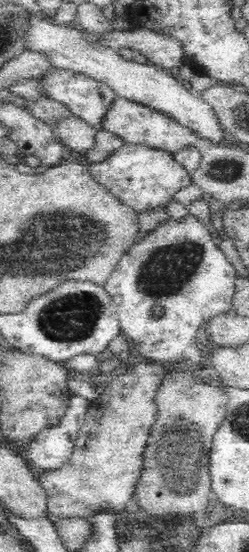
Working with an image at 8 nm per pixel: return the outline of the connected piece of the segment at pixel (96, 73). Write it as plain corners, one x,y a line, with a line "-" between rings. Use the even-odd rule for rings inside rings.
33,17
32,29
28,36
27,48
32,51
43,51
50,56
55,69
71,69
83,73
89,78
105,82
114,90
117,97
128,98
130,101
140,102
151,109
157,109
167,117
196,133
203,142
210,145
224,145
228,142
226,129
217,118
214,108
198,95
189,92
181,80
170,75
164,69
145,65
119,56
114,49
99,46
85,38
84,31
73,29
65,25
57,25
52,20

